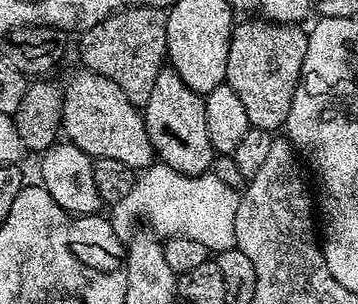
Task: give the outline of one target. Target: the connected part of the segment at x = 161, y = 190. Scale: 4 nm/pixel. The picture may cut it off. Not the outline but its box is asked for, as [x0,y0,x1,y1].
[109,162,240,254]

